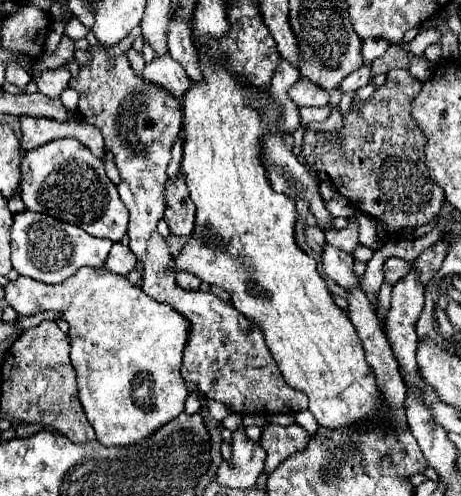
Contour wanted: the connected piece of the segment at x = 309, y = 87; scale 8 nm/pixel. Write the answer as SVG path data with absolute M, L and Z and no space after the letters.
M300 77L296 81L296 85L292 85L292 89L288 91L288 95L292 97L292 101L296 101L298 107L304 107L304 105L312 105L312 107L322 107L328 103L330 95L326 91L322 91L318 85L310 83L308 79Z

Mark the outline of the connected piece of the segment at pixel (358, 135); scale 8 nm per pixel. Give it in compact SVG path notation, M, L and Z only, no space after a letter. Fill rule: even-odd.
M392 69L386 75L386 83L376 87L370 99L362 105L354 105L344 117L344 129L334 133L328 143L320 145L318 131L306 131L301 153L309 168L324 171L334 187L356 209L382 221L390 235L404 231L406 227L420 227L432 223L442 205L444 191L430 179L424 165L426 137L420 137L420 213L416 213L416 185L412 185L412 173L416 173L416 161L412 161L412 133L416 125L410 117L410 101L420 91L420 81L410 75L408 69ZM340 141L340 145L334 145Z

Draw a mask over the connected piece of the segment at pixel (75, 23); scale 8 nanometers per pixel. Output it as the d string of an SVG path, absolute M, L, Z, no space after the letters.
M72 17L70 21L68 21L68 25L66 25L66 31L64 31L70 39L82 39L82 37L86 37L86 33L88 33L88 29L80 23L80 19L78 17Z

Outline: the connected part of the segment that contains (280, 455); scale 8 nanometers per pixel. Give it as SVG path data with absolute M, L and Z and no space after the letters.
M292 423L288 427L266 425L260 437L260 443L268 453L264 471L272 473L286 457L302 451L308 445L308 441L310 441L310 433L298 423Z

